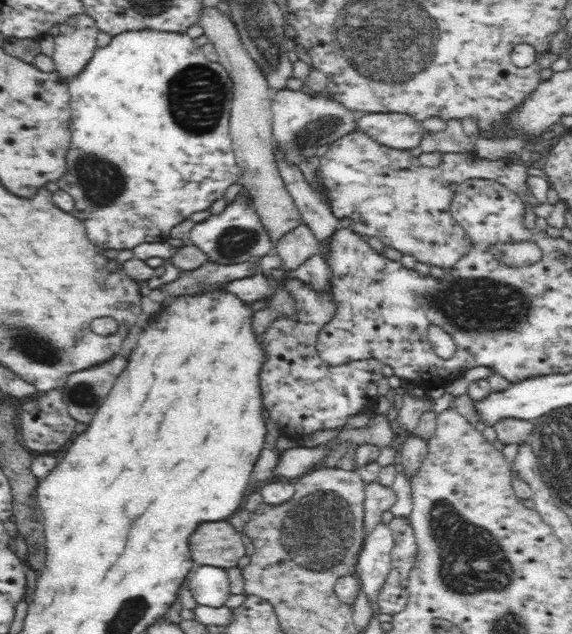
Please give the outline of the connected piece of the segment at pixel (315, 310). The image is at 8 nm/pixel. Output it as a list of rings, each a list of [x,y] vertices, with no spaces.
[[[292,276],[289,281],[284,280],[283,288],[296,301],[296,312],[293,316],[278,316],[272,320],[260,336],[260,343],[264,347],[264,364],[260,370],[259,381],[262,393],[263,407],[278,426],[281,434],[295,438],[296,436],[312,435],[320,430],[346,430],[349,416],[371,413],[375,409],[378,395],[376,382],[383,377],[383,364],[376,359],[350,361],[333,367],[318,354],[316,343],[320,330],[334,316],[336,310],[335,298],[331,294],[331,285],[326,286],[324,292],[316,292],[304,282]]]

